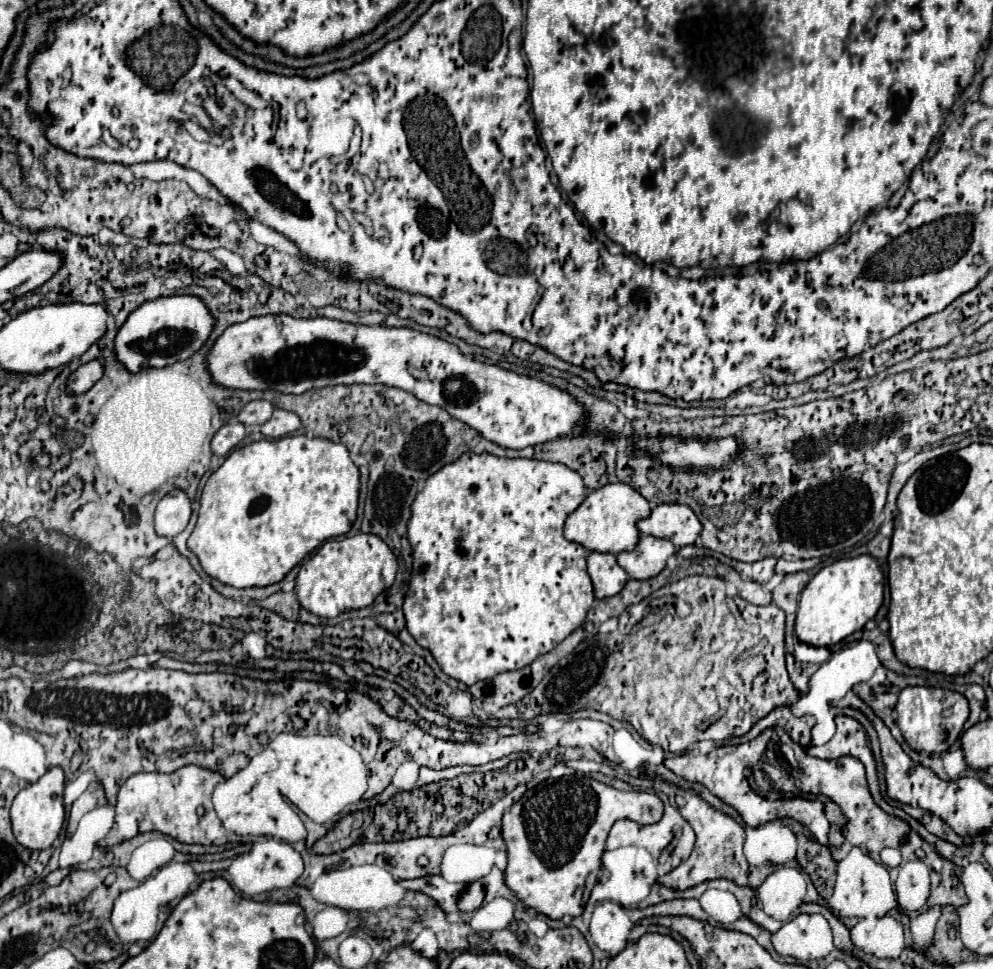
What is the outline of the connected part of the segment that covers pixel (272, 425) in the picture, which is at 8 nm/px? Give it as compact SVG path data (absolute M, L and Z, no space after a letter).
M276 407L272 419L262 425L262 433L264 433L266 437L278 439L278 437L284 437L284 435L294 433L298 427L300 427L300 417L298 417L296 413L284 411L284 409Z

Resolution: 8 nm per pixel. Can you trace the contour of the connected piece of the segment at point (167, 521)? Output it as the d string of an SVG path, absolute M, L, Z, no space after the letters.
M174 489L164 495L156 507L156 533L162 537L174 537L186 529L190 521L190 499L182 489Z

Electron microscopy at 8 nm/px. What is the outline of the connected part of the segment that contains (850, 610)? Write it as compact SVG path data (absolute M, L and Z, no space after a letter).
M858 555L840 559L822 567L800 595L796 615L796 635L800 641L814 647L830 647L854 631L862 629L866 621L874 619L884 599L884 573L872 555Z

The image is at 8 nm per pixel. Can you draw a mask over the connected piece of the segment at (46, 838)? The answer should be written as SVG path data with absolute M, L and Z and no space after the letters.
M52 767L36 783L30 783L16 795L12 809L10 809L10 817L12 817L12 829L14 829L18 843L22 843L24 847L32 851L48 849L54 843L54 839L58 837L64 825L64 815L66 815L64 803L62 803L64 783L66 783L64 771L60 767Z

